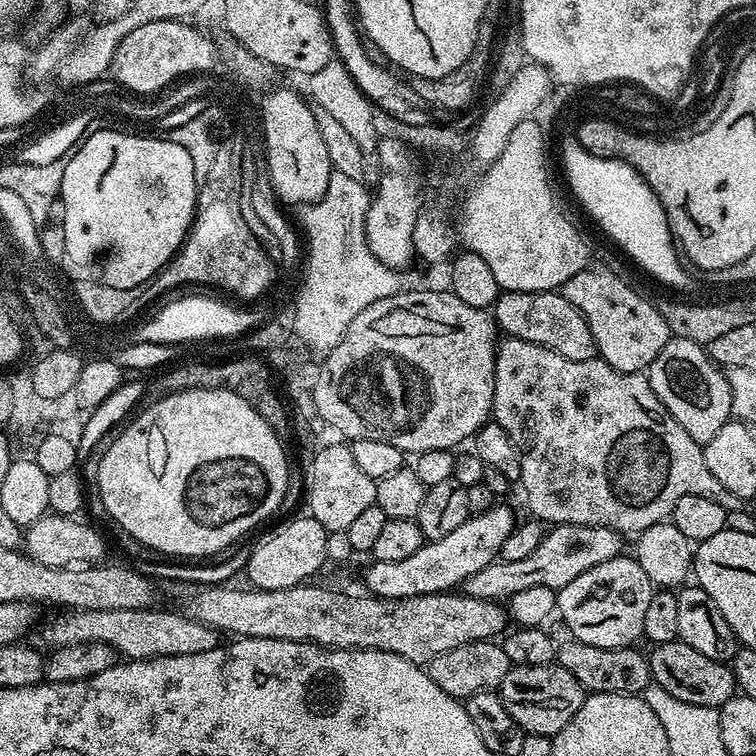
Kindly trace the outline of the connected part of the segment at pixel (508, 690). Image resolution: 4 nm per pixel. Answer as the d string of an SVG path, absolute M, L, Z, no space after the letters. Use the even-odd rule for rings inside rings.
M555 662L546 666L513 666L506 678L502 678L498 691L502 702L510 710L510 718L514 718L521 732L551 737L558 735L562 726L578 714L578 706L582 706L586 695L574 674Z

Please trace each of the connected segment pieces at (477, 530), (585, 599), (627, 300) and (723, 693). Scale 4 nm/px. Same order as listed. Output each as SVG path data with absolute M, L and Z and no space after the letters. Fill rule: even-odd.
M497 502L482 514L469 515L468 520L446 534L446 538L425 542L415 554L410 554L410 558L401 558L399 562L372 560L364 572L364 584L368 587L365 589L382 598L414 598L422 594L451 592L463 585L470 574L482 570L482 566L490 566L499 557L502 542L510 538L517 523L518 517L504 502Z
M621 554L610 562L602 562L602 566L590 566L574 582L566 582L556 593L556 607L558 616L572 631L571 639L603 648L630 648L643 637L642 621L653 591L646 570L631 555Z
M589 266L583 268L578 274L574 274L574 278L570 278L564 283L562 294L566 298L566 302L570 302L584 315L594 334L599 359L614 366L614 370L643 373L652 365L654 358L658 358L662 346L666 346L666 342L670 338L666 318L662 318L659 310L646 300L644 294L633 292L630 286L626 286L617 275L612 274L603 266Z
M679 638L655 645L647 653L648 669L652 672L652 683L662 686L666 694L674 694L682 702L694 702L694 706L720 708L731 696L737 695L736 679L725 661L706 658Z

